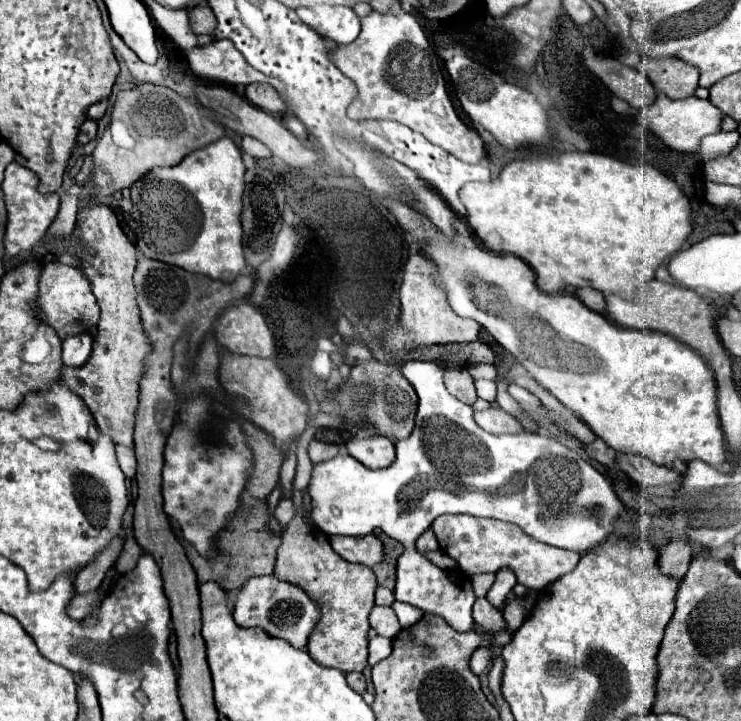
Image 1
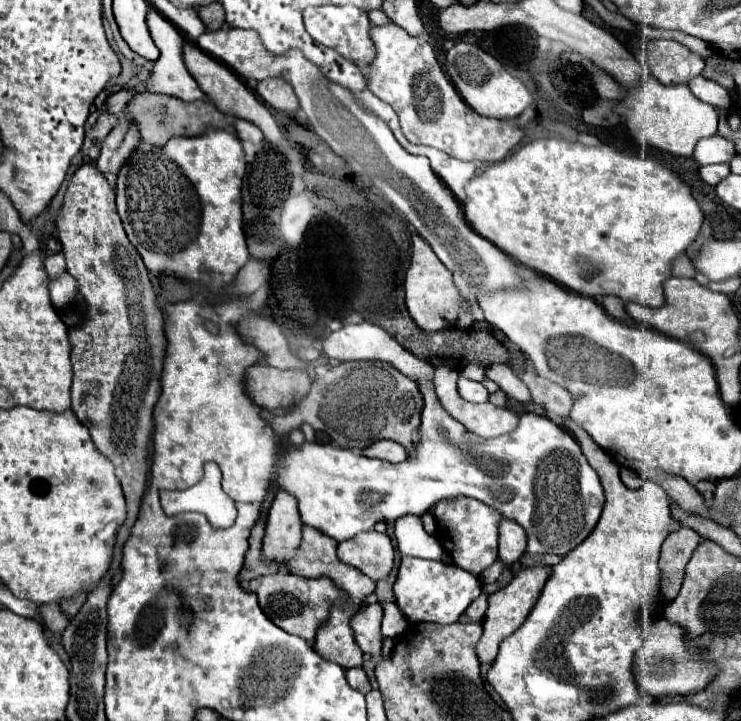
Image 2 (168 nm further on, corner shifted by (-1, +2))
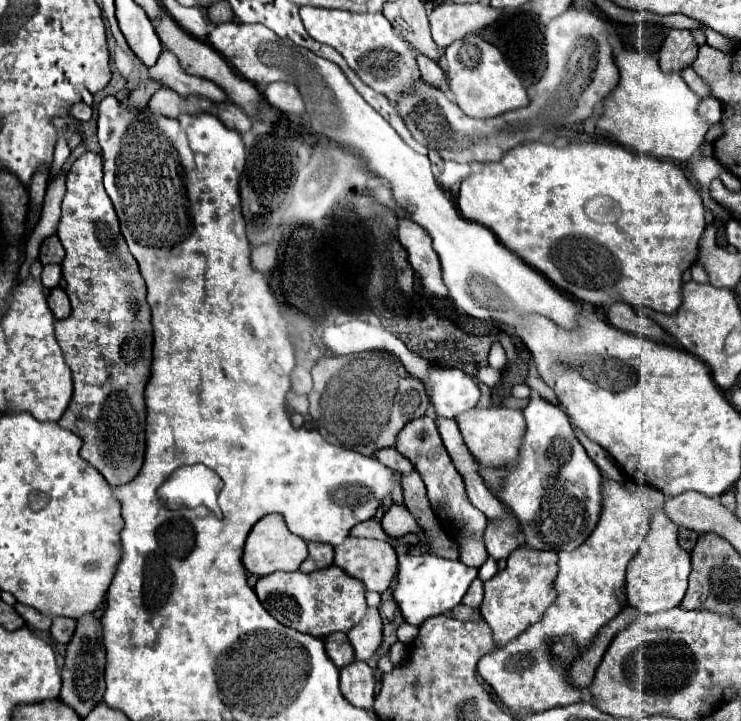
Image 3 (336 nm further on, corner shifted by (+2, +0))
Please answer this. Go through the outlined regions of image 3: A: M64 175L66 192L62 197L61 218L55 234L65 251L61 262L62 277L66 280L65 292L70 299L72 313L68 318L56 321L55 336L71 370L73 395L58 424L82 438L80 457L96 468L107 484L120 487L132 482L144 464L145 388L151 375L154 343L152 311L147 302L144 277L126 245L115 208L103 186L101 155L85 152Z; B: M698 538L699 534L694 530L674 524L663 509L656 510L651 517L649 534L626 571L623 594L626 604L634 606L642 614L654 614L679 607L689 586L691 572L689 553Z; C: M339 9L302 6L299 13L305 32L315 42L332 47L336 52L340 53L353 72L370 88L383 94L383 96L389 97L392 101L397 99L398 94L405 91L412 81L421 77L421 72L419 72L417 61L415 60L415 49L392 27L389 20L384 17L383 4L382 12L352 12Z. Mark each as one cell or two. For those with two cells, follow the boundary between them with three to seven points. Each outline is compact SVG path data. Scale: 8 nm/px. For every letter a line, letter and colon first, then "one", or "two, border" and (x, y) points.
A: one
B: two, border (679, 527), (677, 542), (689, 552)
C: one

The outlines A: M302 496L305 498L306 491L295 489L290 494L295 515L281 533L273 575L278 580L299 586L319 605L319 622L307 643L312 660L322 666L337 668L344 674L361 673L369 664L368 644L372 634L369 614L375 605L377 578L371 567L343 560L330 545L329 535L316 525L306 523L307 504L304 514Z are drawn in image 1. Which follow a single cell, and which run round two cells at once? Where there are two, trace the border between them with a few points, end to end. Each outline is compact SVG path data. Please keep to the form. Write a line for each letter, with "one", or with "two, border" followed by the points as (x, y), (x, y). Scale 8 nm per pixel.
A: one

